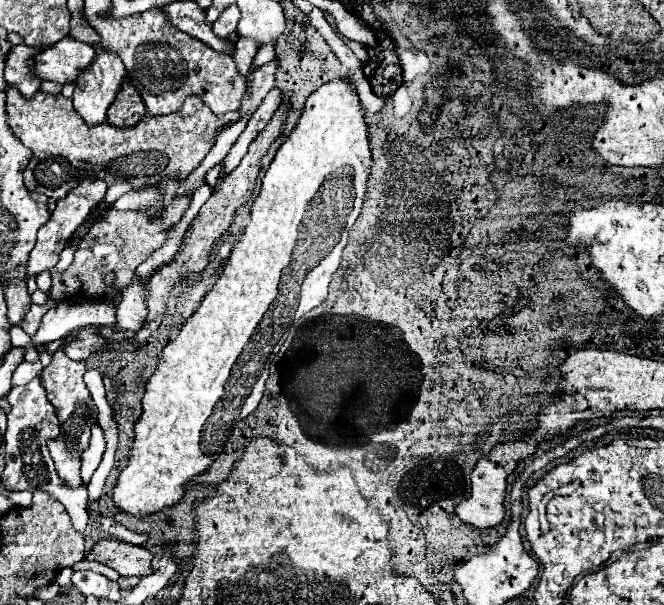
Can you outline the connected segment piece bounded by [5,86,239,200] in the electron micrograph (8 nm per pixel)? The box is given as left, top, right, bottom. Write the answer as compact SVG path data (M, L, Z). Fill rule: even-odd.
M13 86L5 88L7 124L15 136L33 152L25 168L25 186L31 192L45 194L53 200L67 196L85 176L97 176L109 186L147 176L166 176L175 180L185 180L213 148L219 128L235 124L239 112L227 112L225 116L215 116L197 96L189 96L179 112L169 116L149 116L143 118L133 128L115 128L109 124L99 124L89 128L83 118L75 112L69 98L57 94L37 92L25 98Z

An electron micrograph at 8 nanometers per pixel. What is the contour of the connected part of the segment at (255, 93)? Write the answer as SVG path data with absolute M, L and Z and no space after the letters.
M271 60L269 64L261 66L259 70L255 70L253 74L253 84L251 88L247 88L247 94L243 96L243 104L241 104L241 114L253 112L257 110L257 106L261 104L261 100L267 96L267 92L275 86L275 72L277 72L277 60Z

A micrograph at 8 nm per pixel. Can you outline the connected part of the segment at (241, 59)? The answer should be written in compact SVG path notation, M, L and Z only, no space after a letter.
M239 38L235 46L237 46L235 48L237 54L233 56L233 60L235 60L239 72L243 72L243 76L247 76L249 66L251 66L251 62L253 62L257 50L259 50L259 42L253 40L253 38Z

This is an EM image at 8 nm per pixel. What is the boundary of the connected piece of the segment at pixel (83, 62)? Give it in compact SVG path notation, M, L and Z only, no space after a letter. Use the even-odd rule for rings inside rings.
M69 36L35 56L35 74L41 80L69 84L75 82L87 66L91 66L93 58L95 46Z

